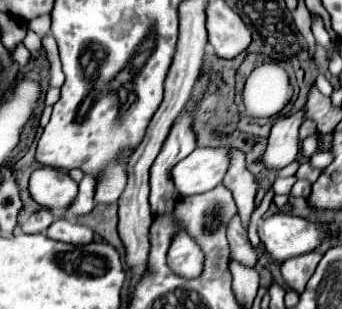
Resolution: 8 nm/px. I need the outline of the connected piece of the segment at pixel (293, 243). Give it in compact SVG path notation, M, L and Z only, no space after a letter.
M275 213L263 219L257 233L265 251L277 261L313 251L325 235L315 223L289 213Z

